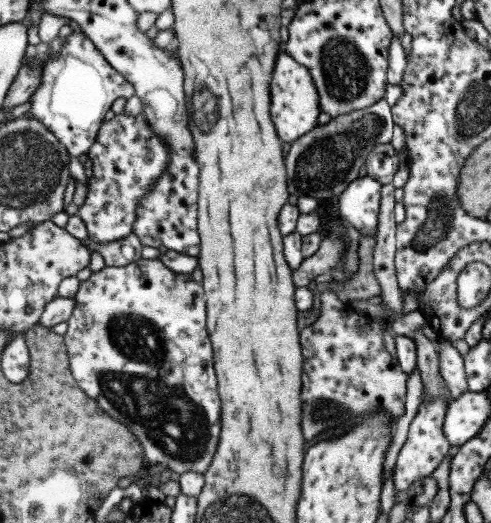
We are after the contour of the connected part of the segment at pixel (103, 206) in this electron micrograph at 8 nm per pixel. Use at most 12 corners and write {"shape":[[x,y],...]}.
{"shape":[[115,114],[87,152],[77,214],[92,242],[133,232],[170,160],[146,119]]}

